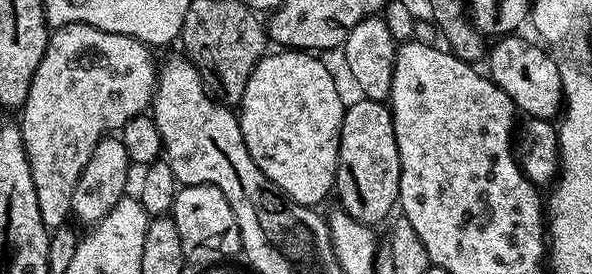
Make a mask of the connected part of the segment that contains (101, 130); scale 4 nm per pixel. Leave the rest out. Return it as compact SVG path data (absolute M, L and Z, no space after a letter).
M78 21L58 25L49 34L47 51L31 79L25 104L19 110L23 147L35 179L39 215L52 231L71 217L71 195L91 151L101 138L121 131L132 118L153 104L158 66L150 46L127 35L115 35Z

